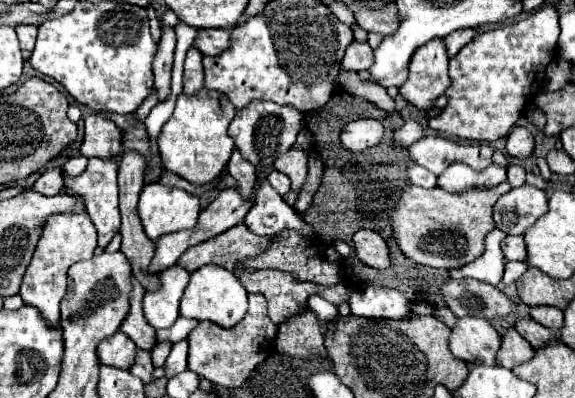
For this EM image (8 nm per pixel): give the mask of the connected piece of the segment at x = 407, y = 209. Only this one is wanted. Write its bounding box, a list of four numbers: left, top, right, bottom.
[392,180,512,270]

